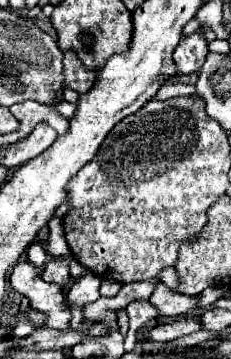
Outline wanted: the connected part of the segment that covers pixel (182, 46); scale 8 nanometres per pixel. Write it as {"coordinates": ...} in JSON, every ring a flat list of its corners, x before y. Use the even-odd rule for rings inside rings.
{"coordinates":[[199,33,181,39,175,53,173,53,173,61,177,63,177,71,181,71,185,75,197,73,205,61,207,51,209,51,207,41]]}

